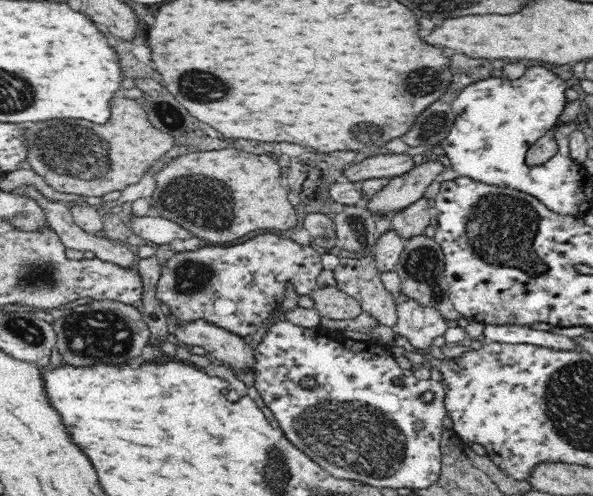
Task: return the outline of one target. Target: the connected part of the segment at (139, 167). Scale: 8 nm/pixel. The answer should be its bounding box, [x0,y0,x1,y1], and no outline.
[24,95,174,197]

